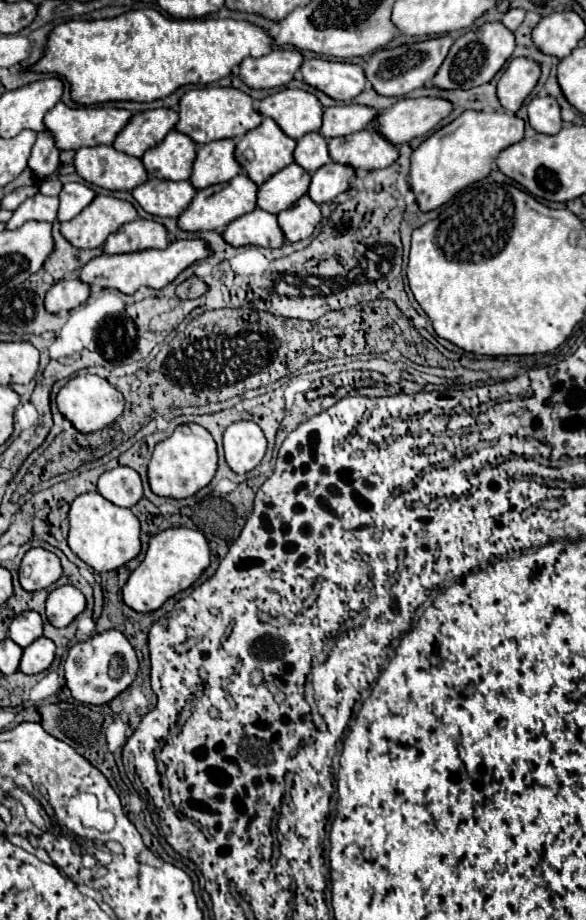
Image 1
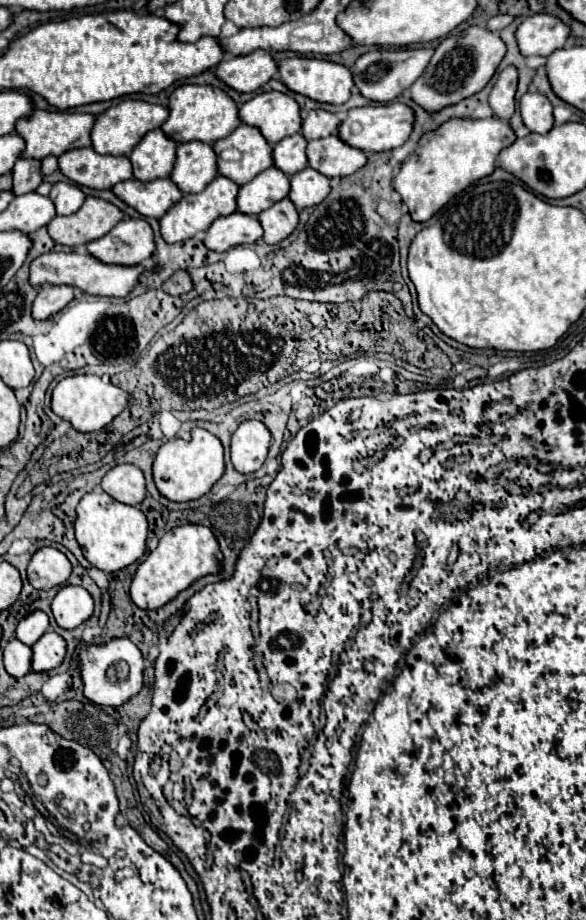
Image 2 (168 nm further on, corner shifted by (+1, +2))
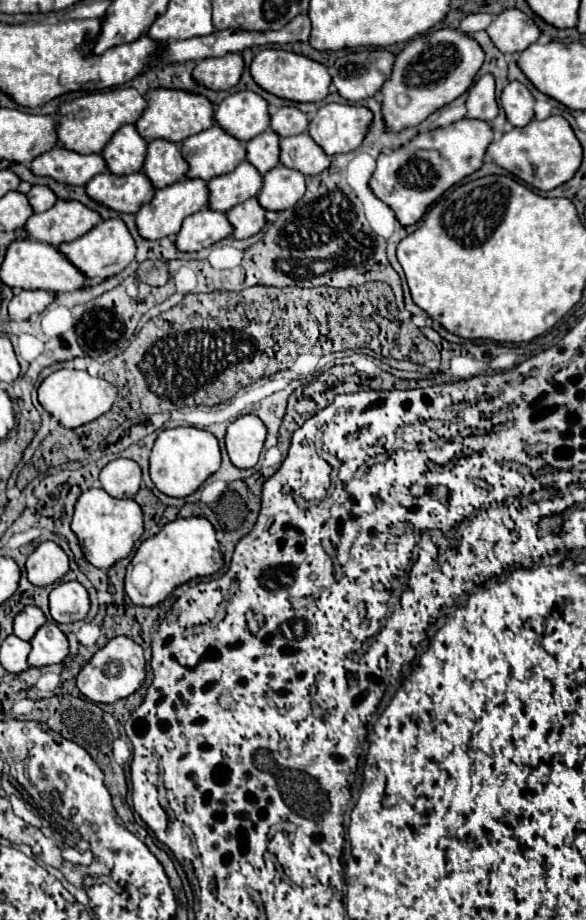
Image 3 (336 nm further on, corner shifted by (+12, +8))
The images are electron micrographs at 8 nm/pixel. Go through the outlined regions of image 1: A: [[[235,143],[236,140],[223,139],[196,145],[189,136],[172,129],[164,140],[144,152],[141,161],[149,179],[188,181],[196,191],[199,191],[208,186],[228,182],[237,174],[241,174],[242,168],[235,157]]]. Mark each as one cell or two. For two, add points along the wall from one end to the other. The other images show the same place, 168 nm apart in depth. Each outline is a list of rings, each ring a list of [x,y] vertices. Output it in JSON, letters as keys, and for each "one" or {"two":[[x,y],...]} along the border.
{"A":{"two":[[197,145],[191,163],[188,180]]}}

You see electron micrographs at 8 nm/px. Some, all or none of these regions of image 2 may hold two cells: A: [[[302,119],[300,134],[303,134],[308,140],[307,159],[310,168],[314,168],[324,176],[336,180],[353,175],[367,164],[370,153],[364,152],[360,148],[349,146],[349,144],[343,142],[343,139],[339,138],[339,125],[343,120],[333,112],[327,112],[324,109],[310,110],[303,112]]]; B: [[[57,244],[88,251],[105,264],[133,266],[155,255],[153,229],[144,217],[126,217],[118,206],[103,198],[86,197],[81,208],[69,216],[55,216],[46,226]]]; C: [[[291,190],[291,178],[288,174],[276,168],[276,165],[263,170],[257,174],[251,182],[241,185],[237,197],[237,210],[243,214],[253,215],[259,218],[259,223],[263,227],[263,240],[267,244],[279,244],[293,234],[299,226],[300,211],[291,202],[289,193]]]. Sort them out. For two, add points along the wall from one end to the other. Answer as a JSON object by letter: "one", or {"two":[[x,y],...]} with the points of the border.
{"A":{"two":[[337,133],[322,137],[308,141]]},"B":{"two":[[126,217],[123,217],[107,233],[90,241],[84,247]]},"C":{"two":[[287,198],[276,201],[256,217]]}}

